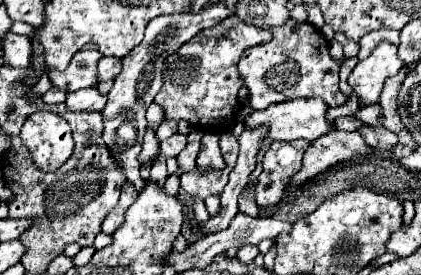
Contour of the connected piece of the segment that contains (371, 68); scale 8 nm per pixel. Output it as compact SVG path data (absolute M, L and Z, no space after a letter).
M379 43L379 47L363 61L355 65L349 75L349 85L359 103L375 105L379 101L385 81L397 75L405 63L397 57L397 47L391 43Z

